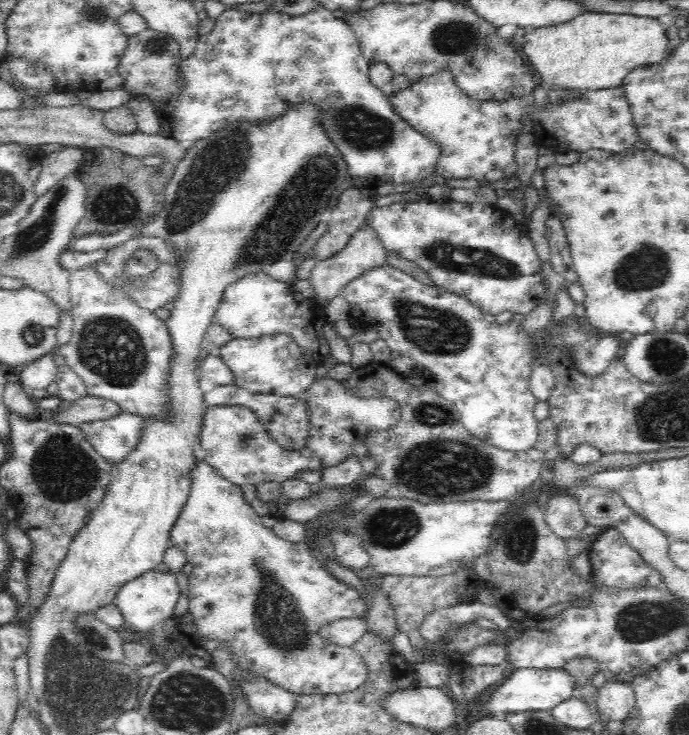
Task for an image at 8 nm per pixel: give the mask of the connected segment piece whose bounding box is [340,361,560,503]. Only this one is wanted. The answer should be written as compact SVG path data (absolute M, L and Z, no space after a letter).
M373 361L353 368L340 383L350 395L360 398L388 395L400 403L402 418L389 431L386 442L365 445L378 465L375 475L395 484L403 497L421 503L508 500L538 480L543 460L560 460L555 428L549 418L538 422L534 445L521 453L512 452L490 446L468 434L451 402L444 400L430 385L413 386L390 364Z

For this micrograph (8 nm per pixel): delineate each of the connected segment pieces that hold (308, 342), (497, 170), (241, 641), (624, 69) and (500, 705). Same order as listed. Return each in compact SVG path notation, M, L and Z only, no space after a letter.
M258 273L244 276L228 286L213 322L220 324L233 339L288 333L300 345L310 363L322 364L331 354L323 329L327 321L325 312L325 308L314 299L294 291L291 284L273 279L266 273Z
M448 67L421 78L398 94L390 95L393 109L416 132L443 145L445 152L438 162L437 174L444 179L474 178L496 182L516 173L515 152L522 114L533 110L532 96L507 98L490 105L486 101L470 98L454 79Z
M198 460L198 462L196 462L196 468L194 468L194 472L192 472L190 496L183 506L183 509L180 511L179 517L175 520L175 524L172 525L170 529L169 546L175 546L180 549L180 552L183 552L184 556L187 558L189 567L187 570L187 580L189 581L190 587L187 594L190 600L189 612L194 615L198 637L203 640L209 638L217 642L219 646L226 646L226 649L230 651L228 655L232 655L232 661L236 663L236 668L231 671L230 680L234 685L242 684L242 682L252 682L252 680L256 680L256 678L263 678L297 695L304 693L327 695L342 694L343 692L356 690L356 688L360 688L360 686L366 682L367 667L362 661L362 658L360 658L360 655L352 648L343 648L342 646L327 644L323 638L318 637L318 633L322 626L326 626L330 624L330 622L344 618L364 617L368 610L368 601L365 600L357 590L330 575L330 572L324 569L322 561L312 556L304 540L291 543L283 539L278 539L272 532L272 529L263 525L261 517L256 515L252 507L250 507L250 504L243 499L240 487L236 487L227 480L224 480L203 460Z
M584 12L570 22L548 28L536 28L523 36L522 50L528 57L527 64L534 74L540 76L546 92L564 90L584 92L620 87L624 76L642 66L660 64L669 54L666 31L656 18L642 18L630 14Z
M520 669L512 672L508 680L493 692L487 703L487 711L492 715L495 712L515 713L523 710L552 710L562 702L577 696L579 690L576 677L566 669Z

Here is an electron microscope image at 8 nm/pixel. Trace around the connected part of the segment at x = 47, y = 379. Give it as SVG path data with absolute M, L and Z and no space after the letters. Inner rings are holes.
M53 348L44 356L29 362L21 370L19 383L24 392L31 393L34 390L46 389L55 381L57 368L54 358L56 358L57 349Z

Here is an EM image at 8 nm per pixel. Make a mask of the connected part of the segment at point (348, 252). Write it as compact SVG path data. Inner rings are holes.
M364 221L360 228L350 237L348 245L336 256L324 262L315 262L311 272L311 284L314 289L314 296L330 300L334 296L341 294L342 289L360 274L367 270L385 264L386 250L378 238L378 233L370 227L370 223Z

